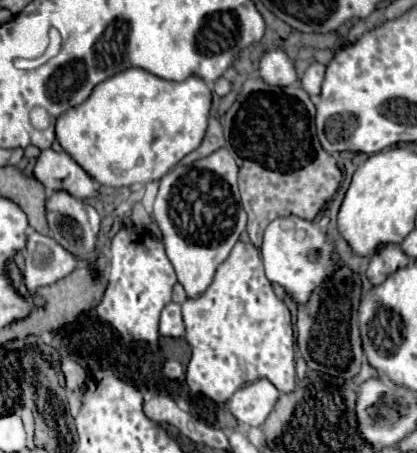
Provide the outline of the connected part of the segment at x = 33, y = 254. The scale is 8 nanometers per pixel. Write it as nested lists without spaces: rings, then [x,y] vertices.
[[[28,231],[26,243],[26,287],[30,291],[64,279],[70,271],[78,267],[78,259],[66,251],[50,235],[38,231]]]

